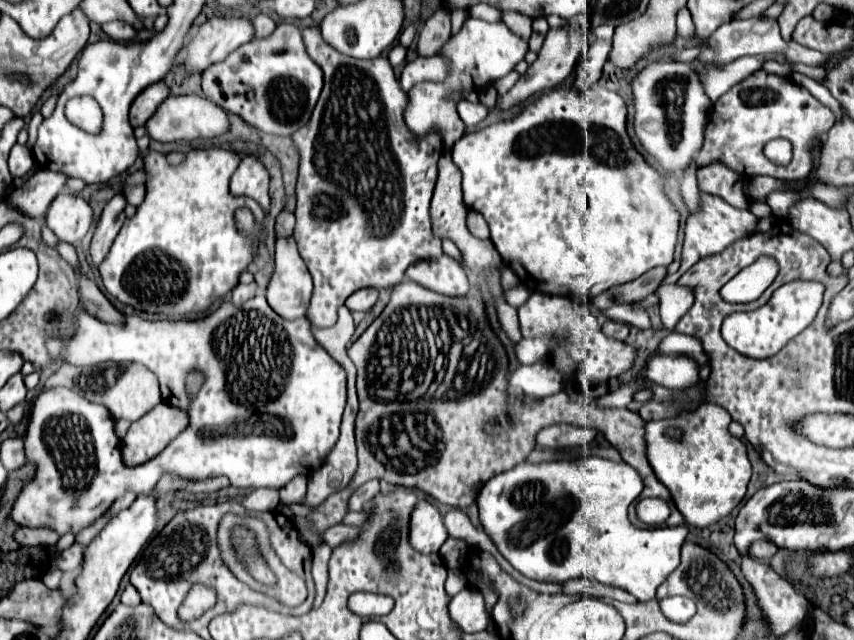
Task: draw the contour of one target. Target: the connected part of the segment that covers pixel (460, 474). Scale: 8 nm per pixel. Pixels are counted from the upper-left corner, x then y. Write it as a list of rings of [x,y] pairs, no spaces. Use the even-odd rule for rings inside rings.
[[[402,281],[398,285],[392,287],[390,291],[390,301],[384,307],[384,311],[378,315],[378,319],[374,319],[374,323],[350,345],[348,349],[348,357],[354,361],[356,369],[358,369],[358,381],[356,381],[356,389],[358,389],[358,399],[360,399],[360,411],[356,417],[356,447],[358,447],[358,469],[350,481],[350,485],[346,489],[340,489],[336,493],[332,493],[322,505],[318,505],[306,519],[310,523],[310,531],[300,531],[300,539],[302,543],[306,543],[312,551],[316,547],[320,547],[322,541],[322,533],[336,525],[342,523],[344,515],[348,513],[348,499],[350,493],[356,491],[356,487],[360,487],[362,483],[370,481],[370,479],[386,479],[388,483],[394,485],[402,485],[402,479],[406,479],[406,475],[418,475],[418,489],[428,493],[430,497],[434,497],[436,501],[444,503],[444,505],[454,505],[454,507],[468,507],[470,503],[474,503],[476,499],[476,491],[474,491],[474,483],[486,483],[488,479],[492,479],[494,475],[512,469],[514,465],[522,463],[528,453],[536,447],[536,433],[544,427],[550,425],[560,425],[560,423],[574,423],[574,425],[582,425],[586,429],[598,429],[600,433],[604,433],[604,437],[612,443],[612,447],[616,447],[622,455],[622,459],[628,465],[634,465],[634,469],[638,469],[646,481],[646,489],[642,491],[640,499],[646,497],[660,497],[670,505],[672,515],[668,517],[668,525],[680,525],[684,523],[682,513],[676,509],[670,491],[656,479],[654,471],[650,469],[650,463],[646,459],[646,439],[644,439],[644,425],[646,421],[642,417],[638,417],[638,413],[630,411],[630,409],[604,409],[604,407],[596,407],[596,405],[580,405],[576,401],[572,401],[566,393],[556,393],[550,397],[544,397],[538,405],[534,407],[516,407],[516,401],[510,399],[508,395],[508,359],[506,353],[498,341],[498,337],[494,335],[494,331],[490,329],[488,321],[486,321],[486,311],[482,305],[480,295],[476,295],[476,299],[452,299],[452,297],[442,297],[436,293],[430,293],[428,289],[422,289],[420,285],[414,285],[414,281]],[[432,333],[432,341],[428,341],[428,335]],[[408,415],[416,415],[418,423],[418,433],[408,431],[414,425],[404,425],[404,417]],[[502,417],[510,417],[514,421],[514,425],[502,433],[502,437],[488,437],[486,433],[482,433],[482,423],[484,421],[496,421]],[[426,419],[430,419],[430,423],[434,421],[434,427],[440,425],[442,435],[440,437],[426,437],[428,427],[426,427]]]

